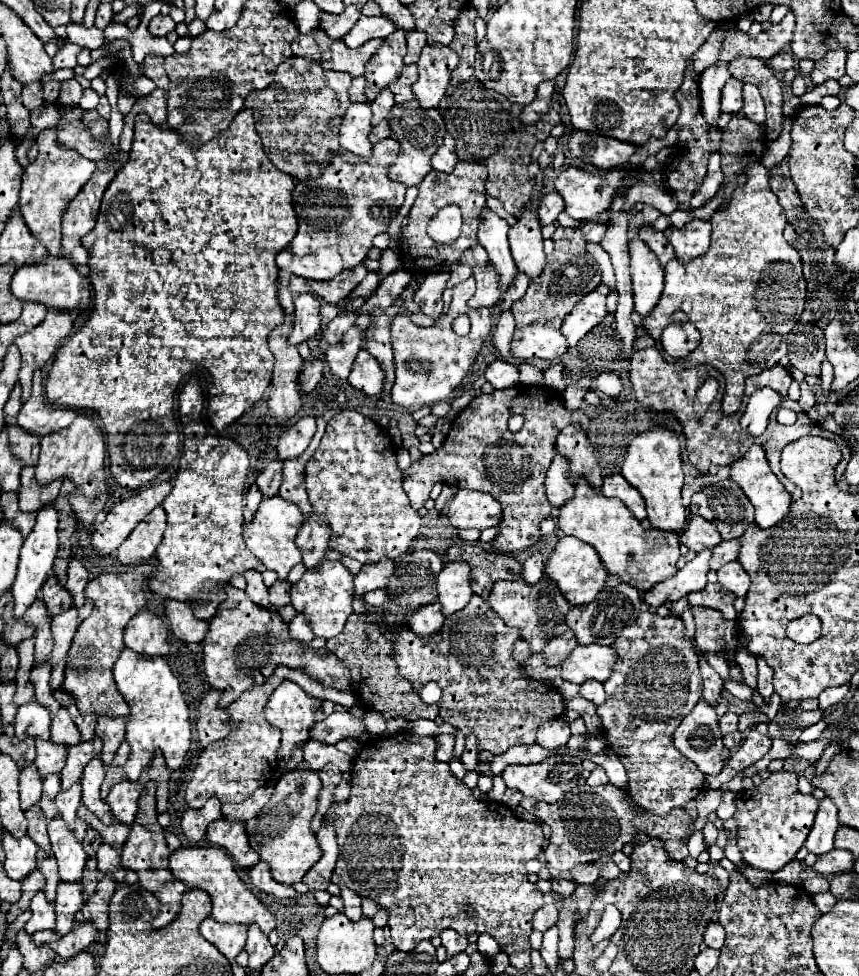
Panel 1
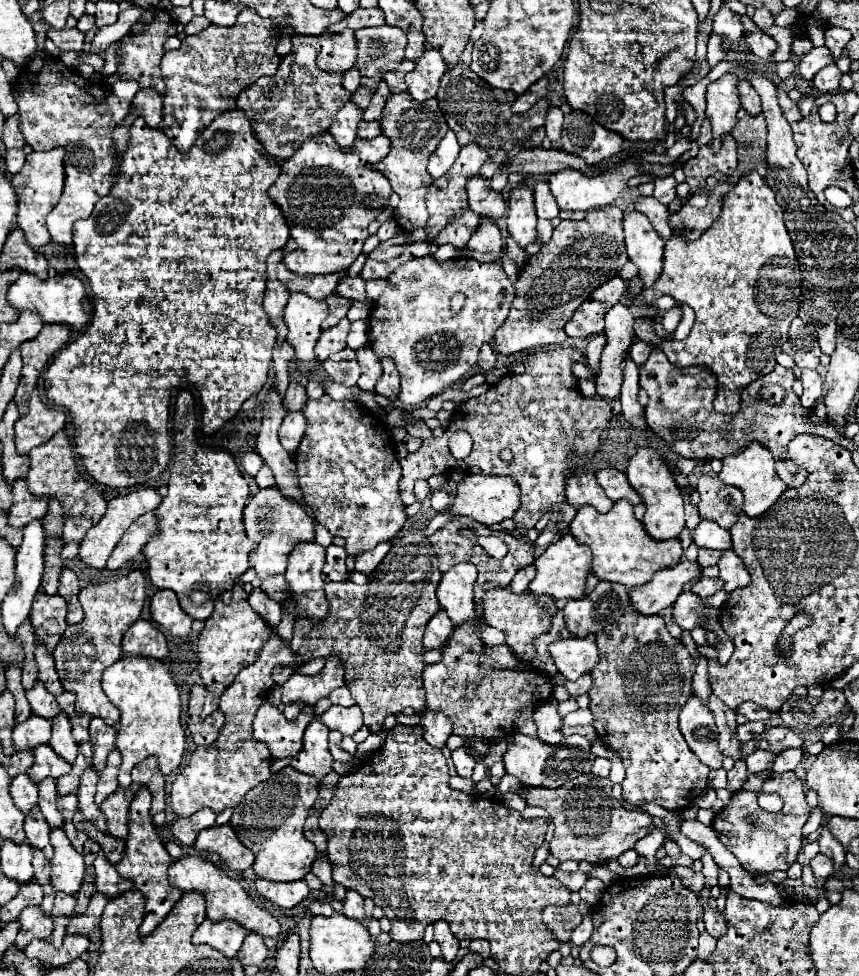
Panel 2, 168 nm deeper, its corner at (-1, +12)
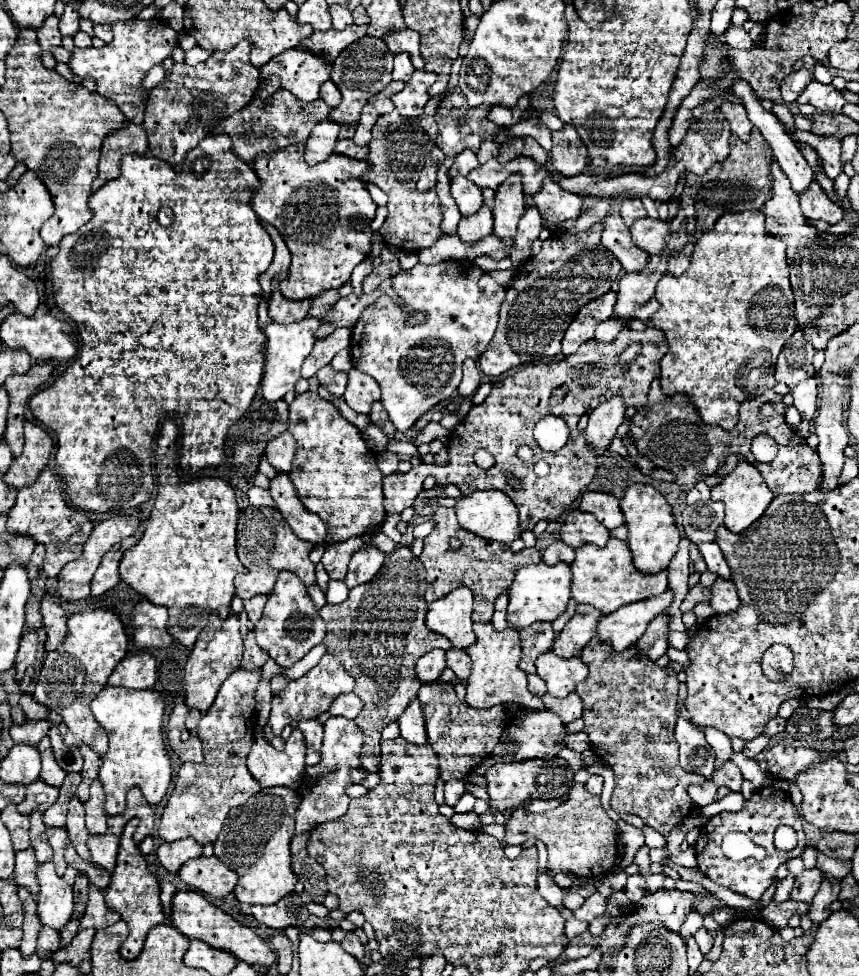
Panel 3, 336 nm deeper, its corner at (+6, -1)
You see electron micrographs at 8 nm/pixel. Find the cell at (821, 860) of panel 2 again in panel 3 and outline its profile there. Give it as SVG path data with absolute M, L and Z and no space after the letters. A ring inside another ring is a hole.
M818 868L804 870L800 876L796 876L796 884L794 884L794 890L792 890L790 898L810 904L814 894L818 892L820 884L822 884L822 872Z

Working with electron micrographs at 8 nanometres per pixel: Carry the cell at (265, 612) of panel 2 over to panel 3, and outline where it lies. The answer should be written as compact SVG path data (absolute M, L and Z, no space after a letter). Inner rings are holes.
M248 630L244 638L244 656L242 656L242 668L260 668L268 660L268 652L264 652L256 642L256 630Z

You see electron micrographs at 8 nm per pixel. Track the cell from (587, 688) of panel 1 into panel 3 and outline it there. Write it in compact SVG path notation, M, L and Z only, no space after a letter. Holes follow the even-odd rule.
M546 692L542 700L550 712L560 716L562 722L574 722L576 718L582 716L582 710L584 710L582 700L576 692L570 692L566 698L554 698L550 692Z

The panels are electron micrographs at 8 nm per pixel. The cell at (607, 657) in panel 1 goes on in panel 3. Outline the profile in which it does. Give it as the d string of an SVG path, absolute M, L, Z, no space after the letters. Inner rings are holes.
M546 652L536 660L536 674L546 682L552 696L564 698L588 676L588 666L578 656L564 660L554 652Z

